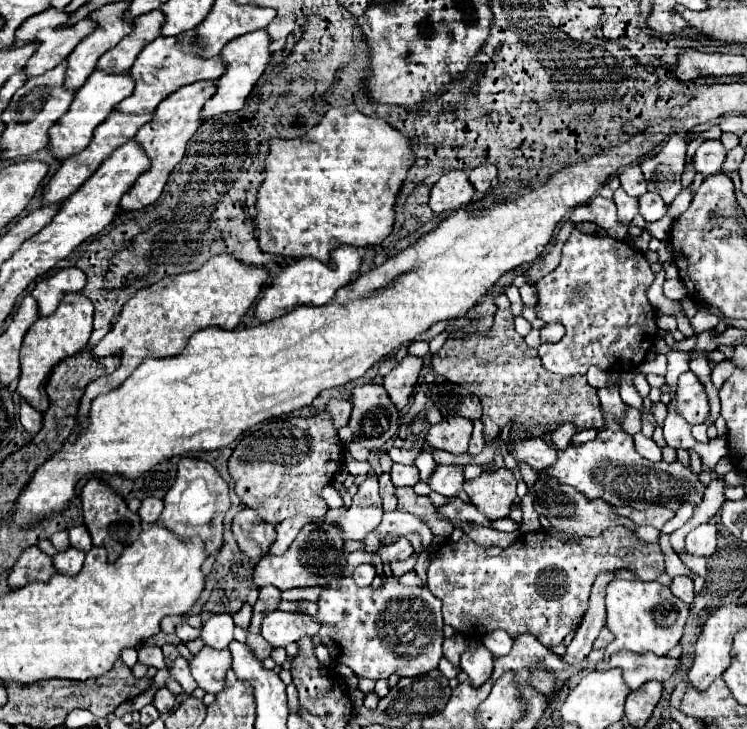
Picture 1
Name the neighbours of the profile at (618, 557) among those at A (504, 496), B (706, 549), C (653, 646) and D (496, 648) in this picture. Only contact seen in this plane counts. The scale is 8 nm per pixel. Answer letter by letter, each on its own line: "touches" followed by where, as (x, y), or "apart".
A: apart
B: apart
C: touches (645, 580)
D: touches (496, 630)

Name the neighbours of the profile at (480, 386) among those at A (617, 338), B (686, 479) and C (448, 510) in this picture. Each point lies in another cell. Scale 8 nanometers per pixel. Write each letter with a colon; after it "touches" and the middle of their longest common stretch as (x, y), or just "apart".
A: touches (551, 371)
B: touches (602, 411)
C: apart

